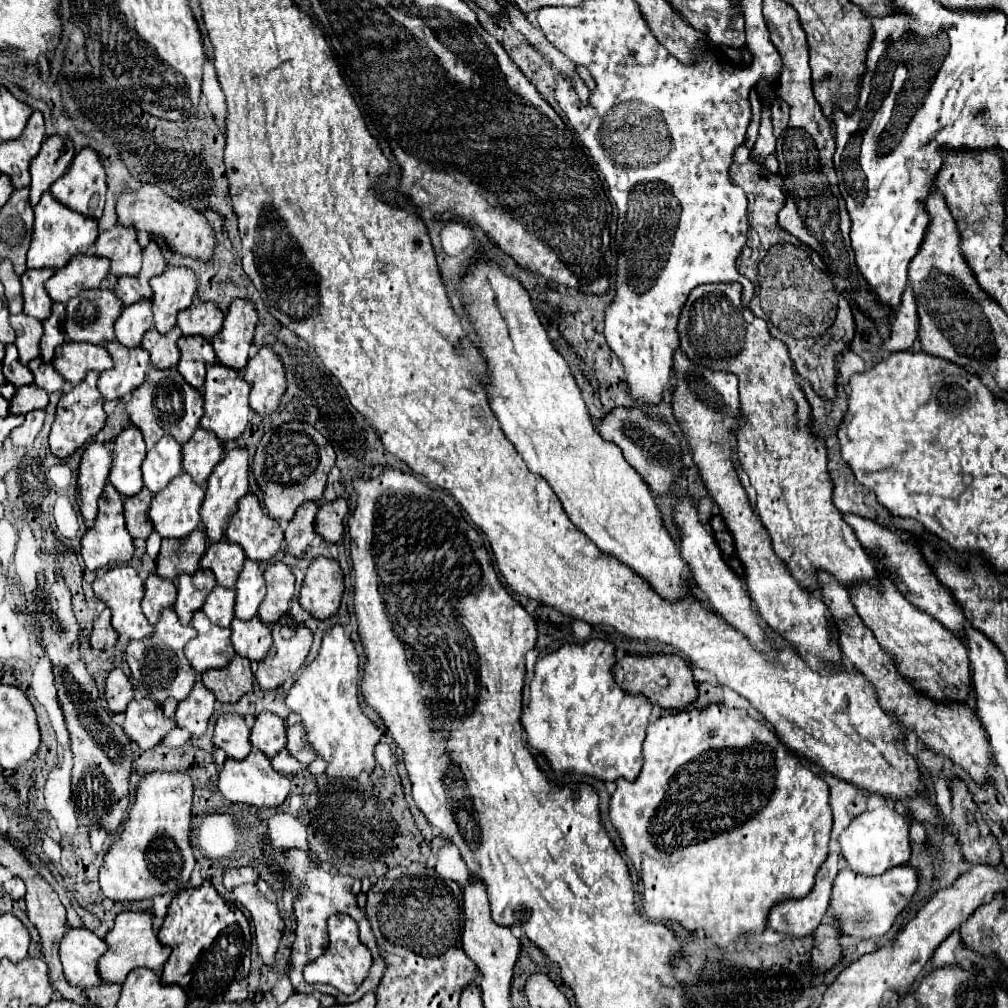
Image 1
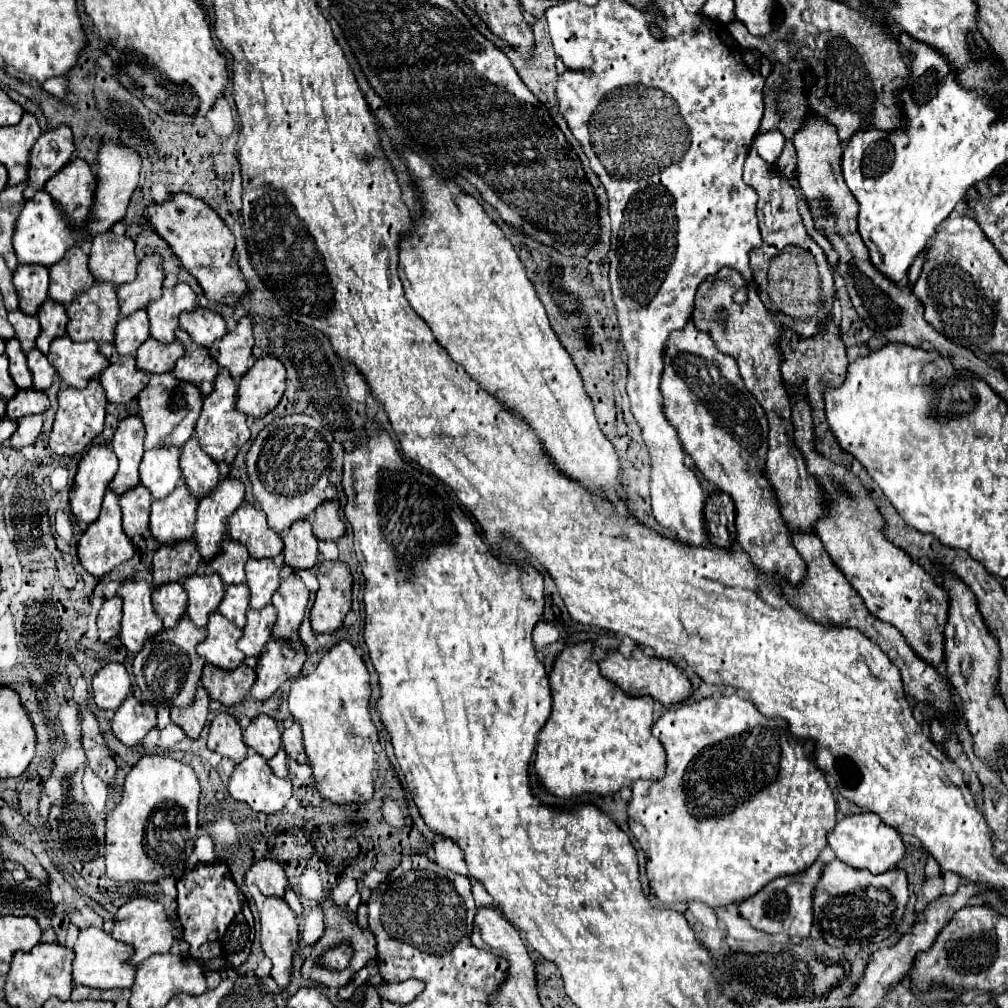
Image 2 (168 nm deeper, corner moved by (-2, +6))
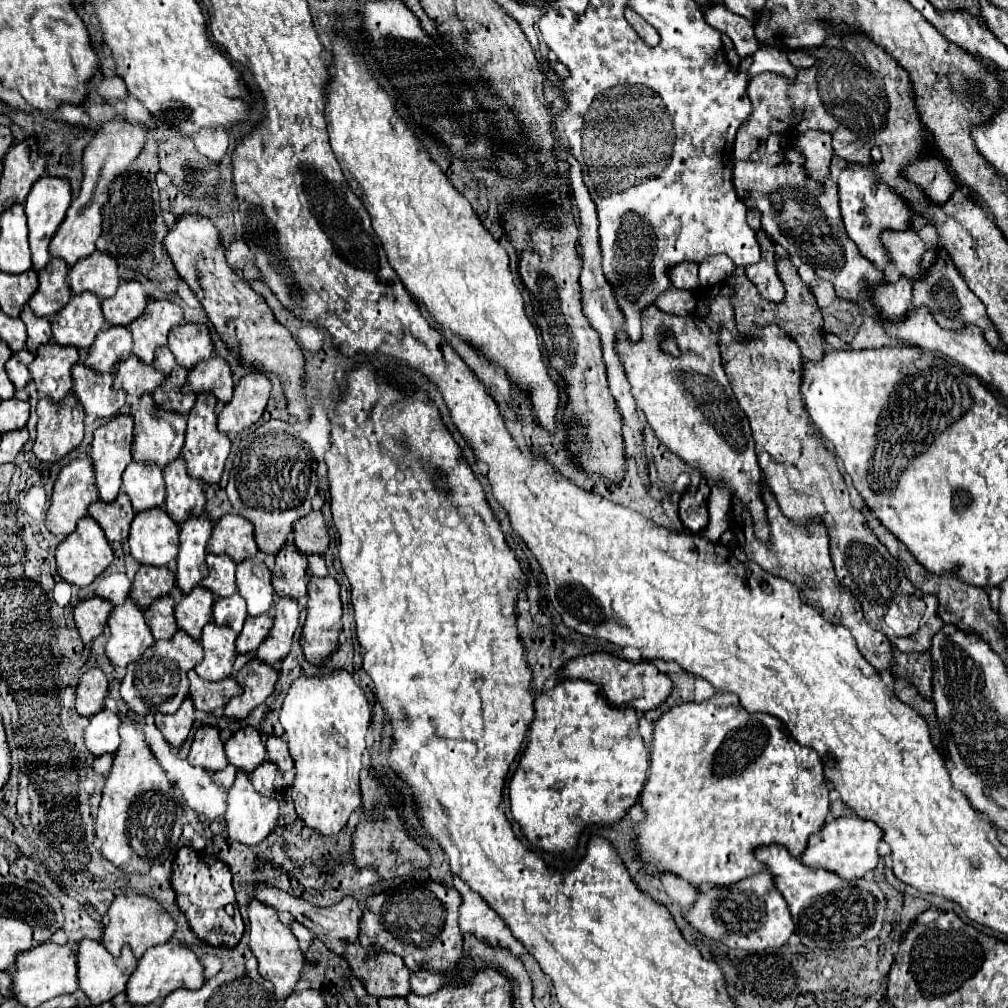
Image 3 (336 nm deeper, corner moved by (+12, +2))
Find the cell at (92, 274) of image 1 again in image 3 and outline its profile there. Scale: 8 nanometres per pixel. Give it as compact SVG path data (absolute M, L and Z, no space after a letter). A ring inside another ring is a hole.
M50 259L50 263L38 271L38 289L30 297L30 309L40 317L52 317L70 301L70 287L66 283L68 265L62 259Z

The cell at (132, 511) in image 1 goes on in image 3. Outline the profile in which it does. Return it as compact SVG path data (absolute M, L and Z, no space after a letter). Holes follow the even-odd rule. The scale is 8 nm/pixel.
M120 493L116 501L104 503L96 501L88 509L90 517L96 519L96 523L104 529L106 539L112 541L124 541L130 531L130 523L134 519L134 509L130 505L130 497L126 493Z

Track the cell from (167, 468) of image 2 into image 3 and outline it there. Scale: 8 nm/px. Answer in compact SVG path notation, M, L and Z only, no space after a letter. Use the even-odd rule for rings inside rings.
M132 461L122 475L122 489L126 495L130 495L136 513L152 507L164 507L166 487L162 469L152 463L142 465Z

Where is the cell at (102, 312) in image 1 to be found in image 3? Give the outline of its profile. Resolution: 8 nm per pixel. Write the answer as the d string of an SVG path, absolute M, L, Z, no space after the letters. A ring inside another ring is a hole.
M80 293L70 303L50 317L52 335L58 345L72 345L78 349L90 349L98 331L106 327L100 301L94 293Z

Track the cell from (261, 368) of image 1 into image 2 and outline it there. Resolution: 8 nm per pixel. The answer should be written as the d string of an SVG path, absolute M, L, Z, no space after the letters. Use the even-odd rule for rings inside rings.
M276 357L256 359L252 369L238 383L236 409L250 417L264 417L282 399L286 369Z

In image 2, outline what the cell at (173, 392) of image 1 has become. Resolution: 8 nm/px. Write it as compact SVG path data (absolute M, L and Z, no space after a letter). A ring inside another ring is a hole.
M170 371L150 375L148 385L138 395L138 415L146 427L146 441L144 441L146 449L160 445L182 447L194 433L200 409L202 409L202 393L200 389L196 389L196 385L176 379Z

